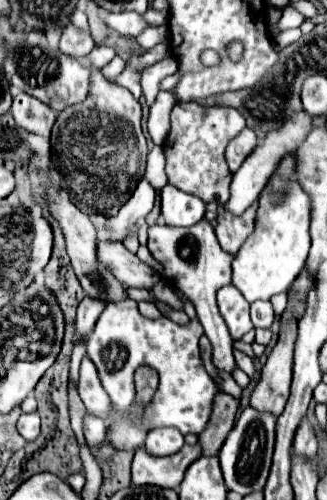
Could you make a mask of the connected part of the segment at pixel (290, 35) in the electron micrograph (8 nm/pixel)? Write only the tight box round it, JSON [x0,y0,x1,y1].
[275,28,301,49]

